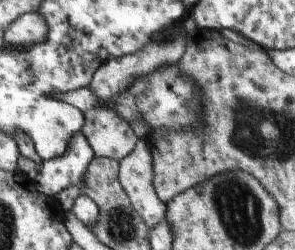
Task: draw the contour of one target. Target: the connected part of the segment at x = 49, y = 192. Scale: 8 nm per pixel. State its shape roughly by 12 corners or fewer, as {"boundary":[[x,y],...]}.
{"boundary":[[83,132],[42,161],[37,189],[54,197],[78,184],[94,157]]}

